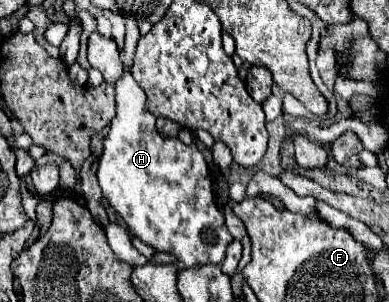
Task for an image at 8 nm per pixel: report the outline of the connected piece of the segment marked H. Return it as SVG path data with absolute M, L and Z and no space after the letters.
M124 72L122 82L116 84L118 114L110 124L110 132L104 138L104 150L98 160L98 182L106 202L122 216L130 234L140 238L144 244L154 246L158 252L174 254L186 268L202 264L220 264L224 260L226 246L232 236L224 224L224 214L218 210L212 194L212 178L208 164L196 144L186 146L178 138L162 136L156 128L156 116L146 108L146 94Z

